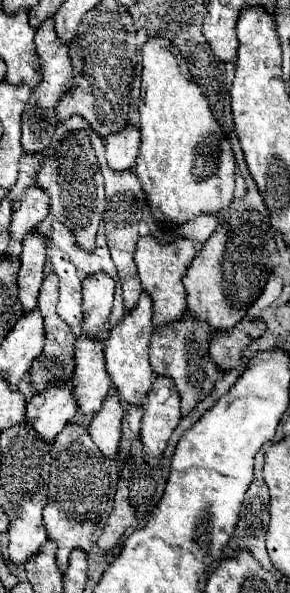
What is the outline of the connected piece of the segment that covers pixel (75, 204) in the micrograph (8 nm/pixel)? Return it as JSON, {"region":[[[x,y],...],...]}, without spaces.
{"region":[[[84,131],[70,133],[66,139],[62,139],[54,157],[42,163],[42,169],[38,171],[38,187],[48,193],[50,211],[60,223],[64,223],[72,231],[72,235],[76,237],[76,245],[84,251],[94,251],[98,223],[106,211],[106,197],[104,177],[100,173],[90,139]]]}

